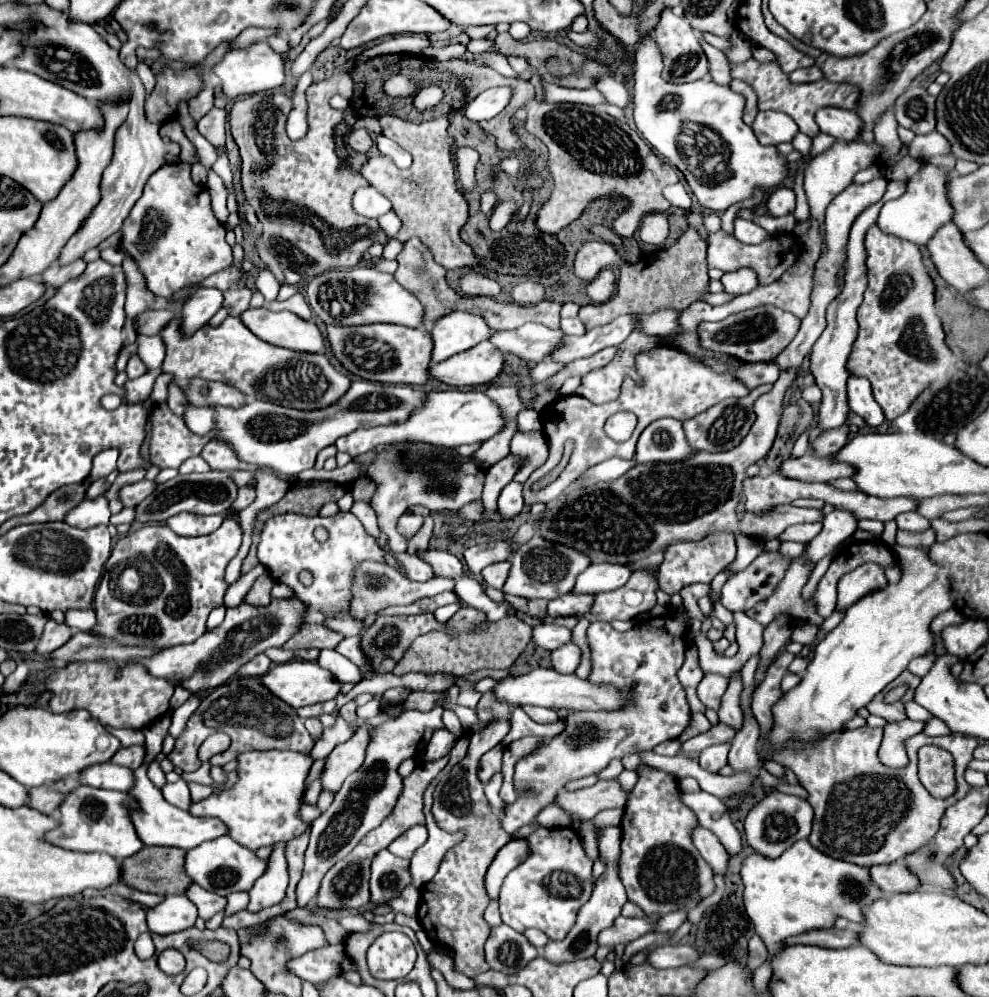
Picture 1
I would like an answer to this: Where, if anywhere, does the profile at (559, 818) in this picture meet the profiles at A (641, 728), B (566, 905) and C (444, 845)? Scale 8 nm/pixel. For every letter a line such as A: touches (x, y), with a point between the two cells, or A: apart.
A: touches (543, 808)
B: touches (554, 827)
C: apart

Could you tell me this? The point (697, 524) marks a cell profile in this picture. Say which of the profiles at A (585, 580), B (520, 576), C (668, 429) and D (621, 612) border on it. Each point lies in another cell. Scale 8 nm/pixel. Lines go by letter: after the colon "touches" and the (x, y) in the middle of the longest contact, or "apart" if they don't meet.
A: touches (614, 562)
B: touches (566, 544)
C: touches (666, 461)
D: touches (645, 567)

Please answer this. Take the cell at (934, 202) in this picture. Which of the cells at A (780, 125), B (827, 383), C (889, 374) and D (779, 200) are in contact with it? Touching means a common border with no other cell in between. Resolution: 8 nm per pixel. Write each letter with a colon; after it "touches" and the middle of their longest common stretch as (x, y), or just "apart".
A: apart
B: touches (889, 200)
C: touches (896, 237)
D: apart

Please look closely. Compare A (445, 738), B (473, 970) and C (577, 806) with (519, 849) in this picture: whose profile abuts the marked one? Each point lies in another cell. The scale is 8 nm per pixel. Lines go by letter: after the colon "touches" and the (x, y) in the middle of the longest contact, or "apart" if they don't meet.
A: apart
B: touches (489, 868)
C: apart

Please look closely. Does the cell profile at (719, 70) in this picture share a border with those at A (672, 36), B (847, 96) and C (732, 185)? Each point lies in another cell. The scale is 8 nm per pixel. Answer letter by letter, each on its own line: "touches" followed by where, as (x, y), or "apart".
A: touches (707, 58)
B: touches (730, 70)
C: touches (718, 83)

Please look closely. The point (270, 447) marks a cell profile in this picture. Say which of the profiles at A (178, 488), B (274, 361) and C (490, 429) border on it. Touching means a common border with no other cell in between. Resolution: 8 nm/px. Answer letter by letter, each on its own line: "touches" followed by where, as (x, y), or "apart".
A: apart
B: touches (297, 408)
C: touches (382, 424)

